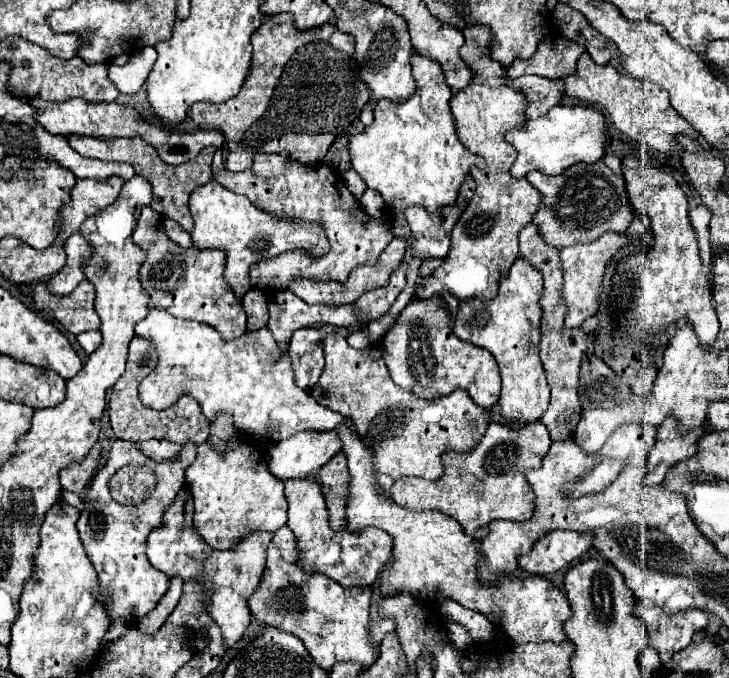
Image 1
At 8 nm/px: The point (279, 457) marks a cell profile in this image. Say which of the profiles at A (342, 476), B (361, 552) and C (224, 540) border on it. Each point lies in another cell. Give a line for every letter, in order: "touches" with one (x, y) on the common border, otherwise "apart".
A: touches (328, 461)
B: touches (299, 477)
C: touches (270, 470)

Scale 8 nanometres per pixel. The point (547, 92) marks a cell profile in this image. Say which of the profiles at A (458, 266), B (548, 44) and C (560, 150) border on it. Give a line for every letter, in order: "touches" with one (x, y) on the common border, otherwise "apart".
A: touches (522, 93)
B: touches (537, 75)
C: touches (545, 113)

